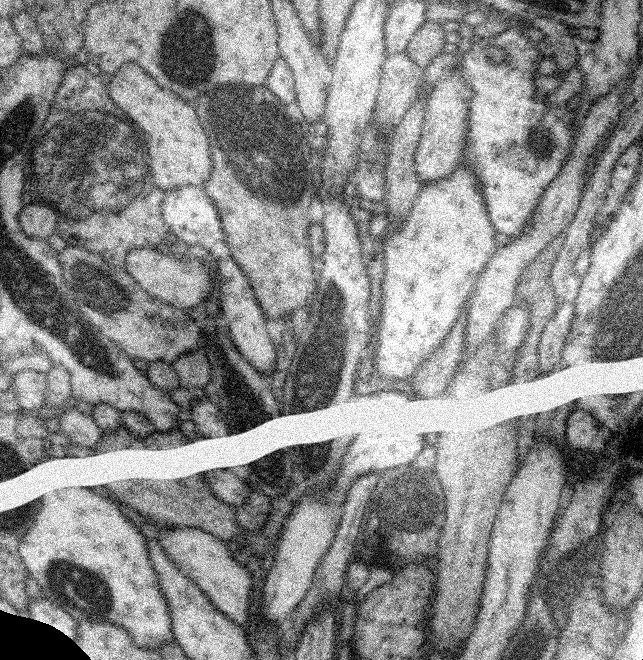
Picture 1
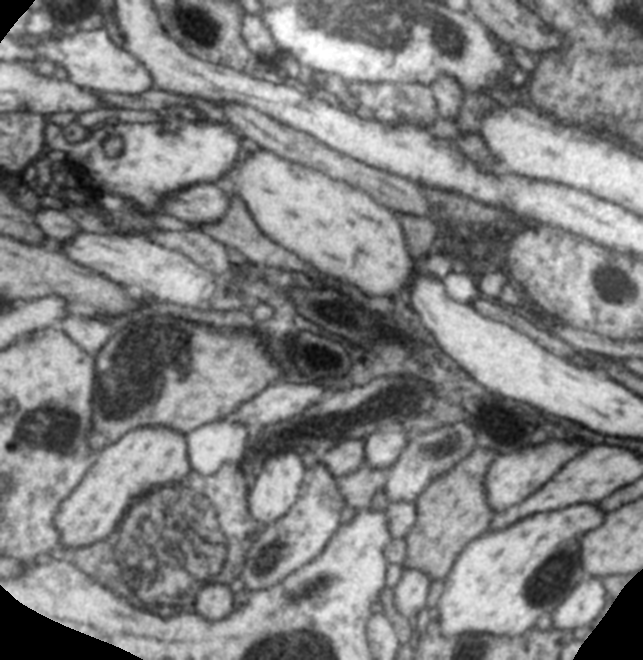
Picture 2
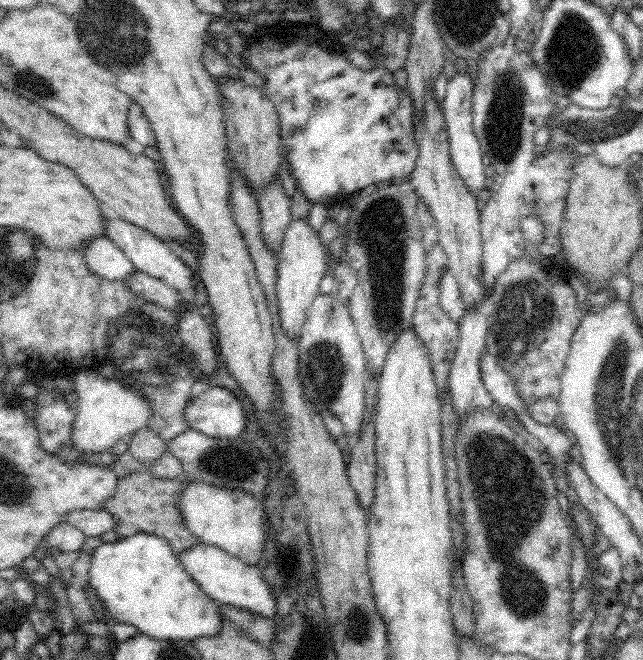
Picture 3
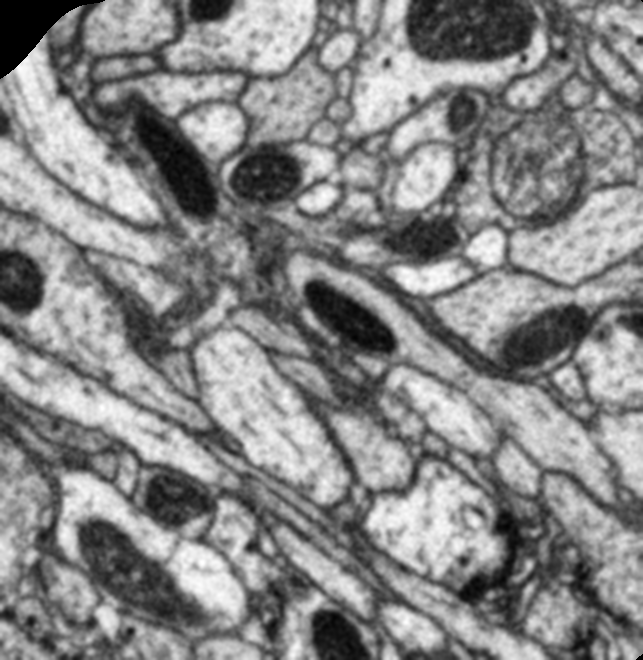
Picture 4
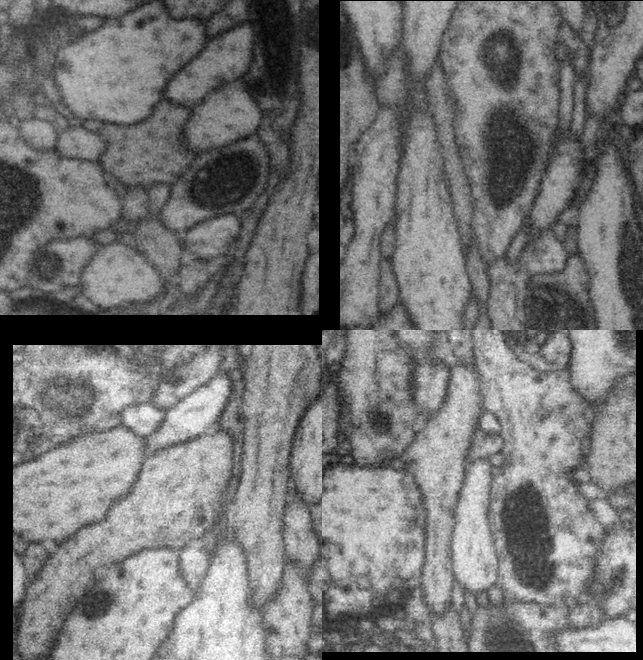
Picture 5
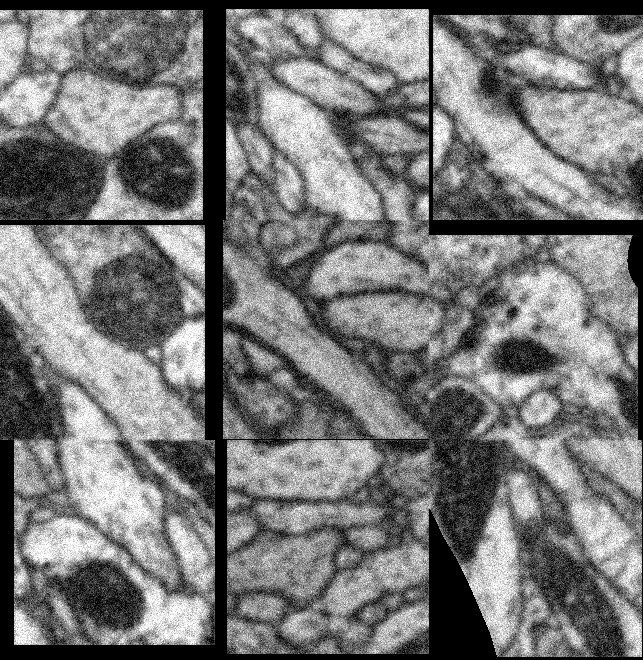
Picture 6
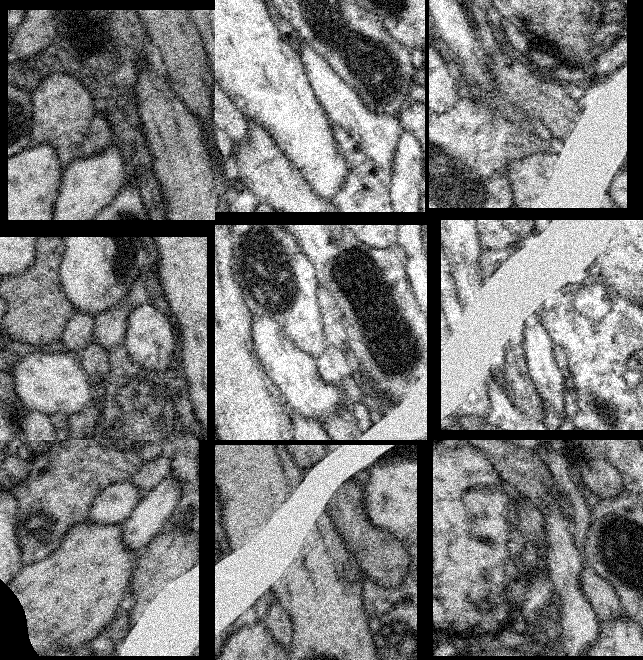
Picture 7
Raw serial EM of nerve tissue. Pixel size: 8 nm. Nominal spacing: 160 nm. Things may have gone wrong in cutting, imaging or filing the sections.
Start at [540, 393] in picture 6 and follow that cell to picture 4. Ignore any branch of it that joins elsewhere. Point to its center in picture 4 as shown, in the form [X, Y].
[527, 93]

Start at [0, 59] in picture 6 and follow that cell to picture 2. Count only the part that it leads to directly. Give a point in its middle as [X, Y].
[279, 483]

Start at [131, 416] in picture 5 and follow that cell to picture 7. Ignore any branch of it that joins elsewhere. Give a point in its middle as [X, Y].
[113, 504]

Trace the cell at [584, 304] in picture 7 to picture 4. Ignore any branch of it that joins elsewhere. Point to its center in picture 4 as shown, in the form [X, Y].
[175, 502]

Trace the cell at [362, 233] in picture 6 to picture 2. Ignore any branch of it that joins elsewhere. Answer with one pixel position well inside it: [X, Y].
[627, 494]

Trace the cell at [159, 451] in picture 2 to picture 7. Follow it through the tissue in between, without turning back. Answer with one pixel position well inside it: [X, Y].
[70, 594]

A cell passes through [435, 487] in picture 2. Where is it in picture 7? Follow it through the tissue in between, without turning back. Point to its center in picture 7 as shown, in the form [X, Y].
[38, 304]

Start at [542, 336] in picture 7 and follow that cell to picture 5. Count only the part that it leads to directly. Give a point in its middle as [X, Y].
[475, 561]

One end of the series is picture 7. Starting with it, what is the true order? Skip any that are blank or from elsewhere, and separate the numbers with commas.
7, 3, 5, 4, 2, 1, 6

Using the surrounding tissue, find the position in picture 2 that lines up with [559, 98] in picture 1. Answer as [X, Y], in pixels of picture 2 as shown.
[122, 94]

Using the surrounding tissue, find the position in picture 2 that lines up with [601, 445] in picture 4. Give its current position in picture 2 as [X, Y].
[22, 292]

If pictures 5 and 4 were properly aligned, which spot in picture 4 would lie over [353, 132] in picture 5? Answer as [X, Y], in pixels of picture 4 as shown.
[164, 208]

